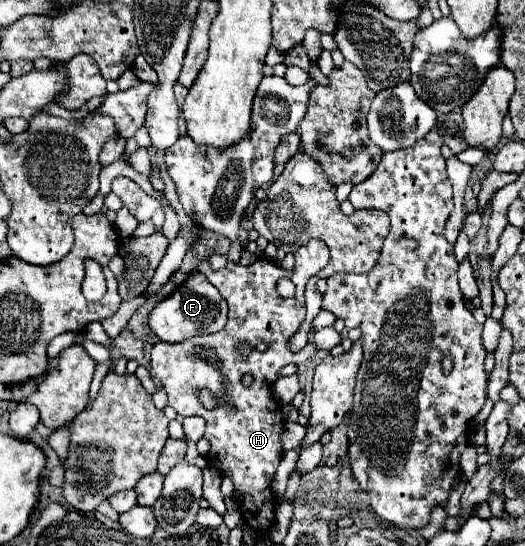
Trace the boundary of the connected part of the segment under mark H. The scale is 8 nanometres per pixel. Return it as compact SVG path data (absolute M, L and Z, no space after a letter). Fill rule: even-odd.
M312 239L296 249L294 271L284 271L268 259L258 259L254 265L238 267L232 271L212 271L210 263L202 261L200 271L228 303L226 327L220 333L200 335L178 345L166 345L158 341L152 349L150 365L156 379L168 393L168 405L174 407L176 413L182 417L198 415L206 421L206 439L212 445L206 461L220 475L228 475L234 481L234 489L240 495L238 509L246 525L250 525L252 529L268 529L274 523L276 509L276 499L270 485L282 457L280 435L284 429L284 415L278 403L272 399L270 383L276 381L276 375L284 365L308 361L316 353L312 343L308 343L304 351L292 353L288 349L288 341L300 329L306 317L304 285L312 275L326 267L328 259L328 247ZM282 277L290 279L296 285L296 293L290 299L284 299L276 293L276 283ZM240 341L246 341L252 347L250 355L242 357L238 353L236 345ZM258 343L266 343L268 351L256 351ZM246 373L256 373L256 381L250 387L242 383L242 377ZM196 387L208 387L218 399L218 409L206 411L196 401Z

